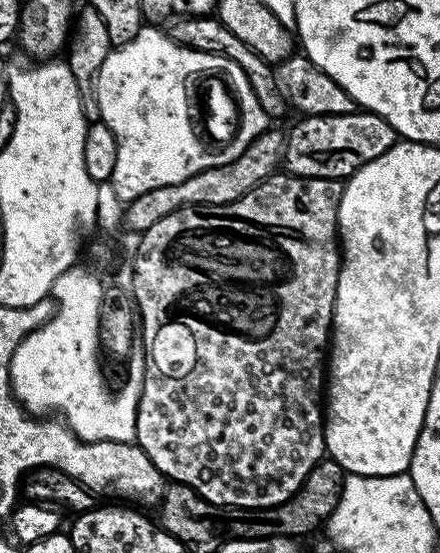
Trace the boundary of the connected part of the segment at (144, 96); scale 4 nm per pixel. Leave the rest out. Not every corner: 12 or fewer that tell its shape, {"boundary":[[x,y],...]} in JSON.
{"boundary":[[140,27],[94,76],[115,136],[121,203],[239,158],[271,125],[244,69],[222,65],[240,110],[203,157],[179,45]]}

